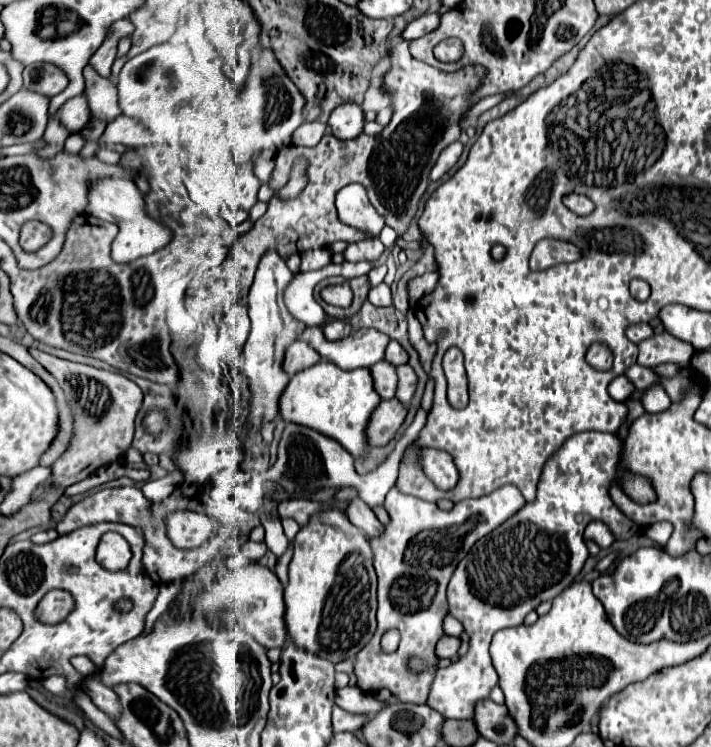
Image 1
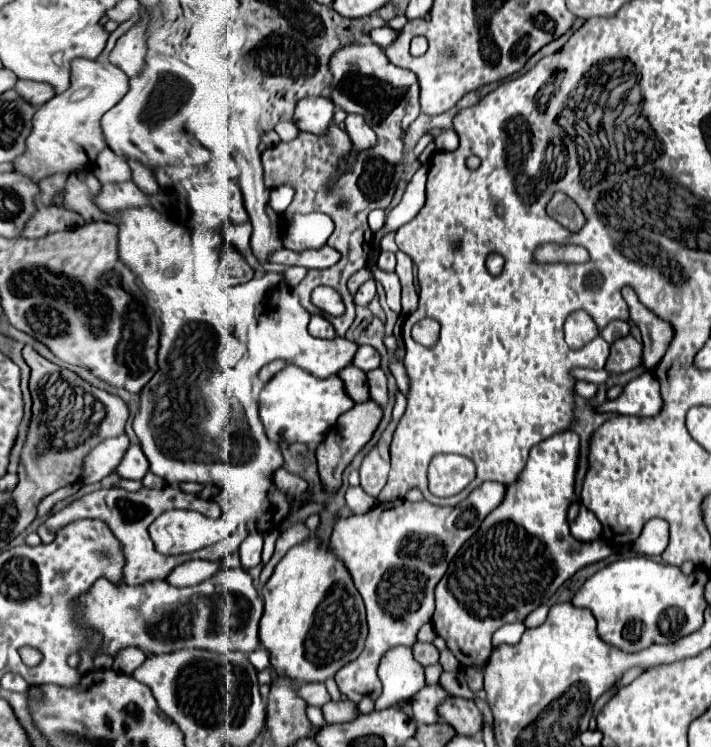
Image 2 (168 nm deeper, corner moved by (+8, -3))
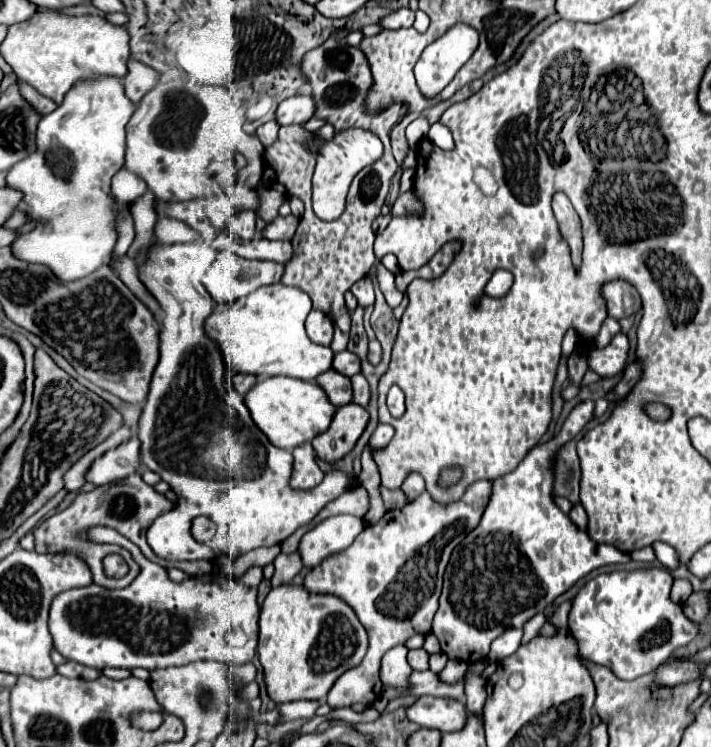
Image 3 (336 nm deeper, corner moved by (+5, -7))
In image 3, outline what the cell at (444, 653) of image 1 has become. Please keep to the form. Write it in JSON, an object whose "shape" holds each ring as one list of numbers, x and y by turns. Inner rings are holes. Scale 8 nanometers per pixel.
{"shape":[[418,648,418,650,410,650,408,652,408,662,414,670,426,670,428,668,428,652]]}

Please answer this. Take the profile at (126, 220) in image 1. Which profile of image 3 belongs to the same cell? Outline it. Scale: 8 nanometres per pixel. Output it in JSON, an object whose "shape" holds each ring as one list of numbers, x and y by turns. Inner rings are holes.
{"shape":[[186,242,186,244,172,244,172,246,158,246,158,244,154,244,154,248,150,248,150,256,146,256,146,264,138,264,138,270,140,270,140,276,142,276,142,282,146,284,146,288,150,288,150,292,154,292,154,298,160,302,160,306,162,306,162,310,164,310,164,322,162,322,162,332,160,332,160,360,158,360,158,366,156,366,156,370,154,370,154,376,152,376,152,382,150,382,150,398,146,398,146,406,144,406,144,412,142,412,142,416,140,416,140,432,138,432,138,438,140,438,140,442,142,442,142,462,152,470,152,472,156,472,164,482,168,482,170,484,170,488,178,494,178,502,174,504,174,508,170,510,170,512,164,512,164,514,160,514,154,522,152,522,152,526,148,528,148,534,146,534,146,538,148,538,148,544,150,544,150,548,160,556,160,558,166,558,166,560,212,560,216,554,230,554,232,558,238,558,238,556,242,556,242,554,246,554,246,552,250,552,250,550,254,550,254,548,258,548,258,546,276,546,276,544,282,544,290,534,294,534,300,526,306,526,322,508,324,508,324,504,328,504,330,500,334,500,334,498,338,498,350,484,354,484,356,482,356,476,350,476,350,474,346,474,346,472,342,472,342,470,330,470,330,472,326,472,324,474,324,480,318,484,318,486,314,486,314,488,310,488,310,490,292,490,292,486,290,486,290,474,292,474,292,464,294,464,294,458,292,458,292,452,290,450,280,450,280,448,276,448,276,446,272,446,270,448,270,464,266,464,266,460,262,460,262,452,266,450,266,448,254,448,254,444,252,444,252,438,262,438,264,434,262,432,258,432,258,428,256,426,250,426,250,412,246,410,246,406,244,406,244,400,240,398,238,402,232,402,232,400,228,400,228,392,226,392,226,384,222,384,222,380,226,380,226,366,224,366,224,360,222,360,222,354,218,354,218,344,214,344,208,336,204,336,204,320,206,320,206,316,210,316,210,312,212,312,212,306,214,306,214,302,212,302,212,298,208,298,194,282,192,282,192,242],[196,516,206,516,206,518,210,518,212,522,216,522,218,524,218,532,216,532,216,536,214,536,214,540,212,542,208,542,208,544,200,544,200,542,196,542,194,538,192,538,192,534,190,534,190,524,192,524,192,520,196,518]]}

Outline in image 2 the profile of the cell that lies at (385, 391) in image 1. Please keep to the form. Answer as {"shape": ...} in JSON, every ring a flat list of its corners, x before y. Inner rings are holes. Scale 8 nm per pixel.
{"shape":[[357,366,343,368,343,374,339,378,347,384,347,392,351,392,355,402,367,402,369,400,369,386,367,386,367,372]]}

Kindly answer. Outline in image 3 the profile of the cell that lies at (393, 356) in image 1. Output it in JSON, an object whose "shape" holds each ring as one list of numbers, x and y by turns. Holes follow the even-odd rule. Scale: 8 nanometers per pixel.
{"shape":[[344,350,344,352,334,354,334,358,332,358,332,370,336,370,336,372,340,372,340,374,344,374,344,376,350,378,350,376,354,376,354,374,360,372,360,362,358,362,358,358,352,352]]}

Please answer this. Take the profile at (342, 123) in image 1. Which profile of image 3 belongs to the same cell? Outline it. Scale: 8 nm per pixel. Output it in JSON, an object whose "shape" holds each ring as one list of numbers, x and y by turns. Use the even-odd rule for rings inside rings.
{"shape":[[290,96,280,102,276,110,276,120,286,126,286,124,304,124,312,118,314,114,314,102,310,96]]}

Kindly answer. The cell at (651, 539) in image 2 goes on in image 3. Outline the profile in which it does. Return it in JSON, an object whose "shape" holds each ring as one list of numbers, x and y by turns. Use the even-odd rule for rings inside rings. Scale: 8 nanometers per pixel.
{"shape":[[654,542,652,546,654,546,654,550,656,550,656,558,658,558,668,570,676,570,676,568,680,566,680,556,678,556,678,552,676,552,672,546,664,544,664,542]]}

